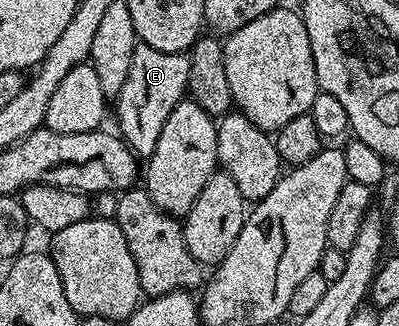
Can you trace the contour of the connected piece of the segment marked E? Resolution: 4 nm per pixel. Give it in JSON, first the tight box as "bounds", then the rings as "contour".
{"bounds":[116,41,189,157],"contour":[[[141,41],[134,46],[132,69],[128,69],[128,81],[124,81],[116,103],[117,130],[135,155],[148,157],[156,149],[156,140],[160,138],[160,129],[164,129],[164,121],[168,121],[168,113],[187,94],[189,64],[186,53],[160,53],[160,49],[152,49],[152,45]]]}

